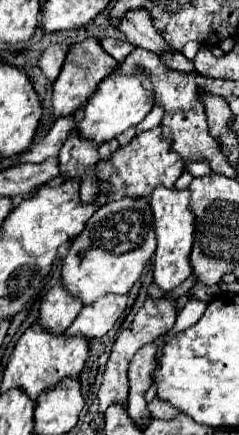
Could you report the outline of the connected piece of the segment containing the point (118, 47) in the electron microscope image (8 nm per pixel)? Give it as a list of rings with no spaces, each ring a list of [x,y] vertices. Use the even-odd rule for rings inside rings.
[[[104,38],[100,44],[102,44],[102,48],[108,50],[108,54],[110,54],[114,60],[118,60],[118,62],[122,62],[122,60],[134,50],[132,42],[118,40],[118,38]]]

